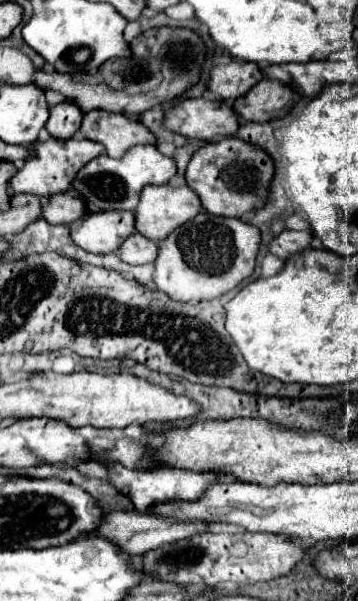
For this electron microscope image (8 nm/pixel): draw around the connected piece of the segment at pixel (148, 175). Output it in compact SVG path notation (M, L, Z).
M133 146L119 160L107 154L93 158L89 164L85 164L79 170L71 188L77 190L93 210L135 210L143 186L167 184L175 174L177 174L177 164L173 162L173 158L161 154L155 146Z

